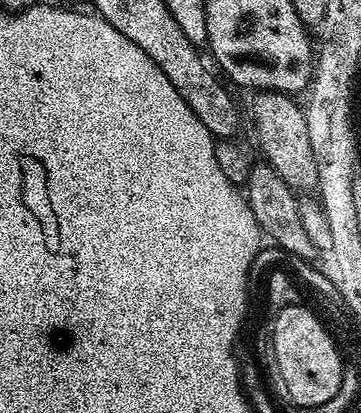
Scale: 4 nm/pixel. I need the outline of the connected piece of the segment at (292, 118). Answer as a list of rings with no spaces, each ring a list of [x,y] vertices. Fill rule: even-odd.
[[[257,91],[252,100],[252,120],[256,123],[256,136],[260,139],[263,159],[297,193],[308,194],[317,187],[318,171],[314,162],[307,130],[307,114],[291,95],[286,92]],[[310,191],[311,192],[308,192]],[[304,192],[304,193],[303,193]]]

